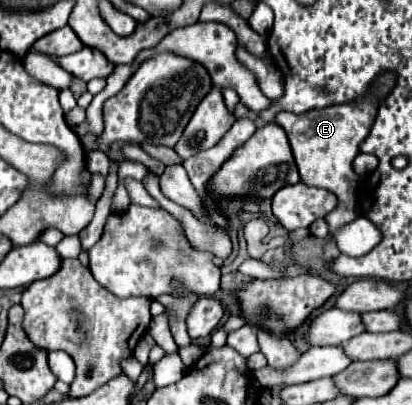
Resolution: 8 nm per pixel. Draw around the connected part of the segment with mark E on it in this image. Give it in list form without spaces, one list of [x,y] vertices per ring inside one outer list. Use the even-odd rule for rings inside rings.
[[[380,73],[380,77],[372,81],[372,89],[368,89],[368,97],[360,101],[330,105],[328,109],[314,109],[302,115],[292,115],[292,113],[276,115],[276,123],[284,127],[288,135],[302,181],[312,187],[328,189],[340,199],[340,207],[336,207],[334,213],[326,217],[330,225],[330,235],[336,229],[340,229],[340,225],[346,225],[348,221],[358,217],[358,209],[356,209],[358,175],[352,169],[352,161],[358,155],[360,143],[368,137],[368,131],[378,113],[378,105],[386,99],[386,95],[394,85],[396,85],[396,73]]]

